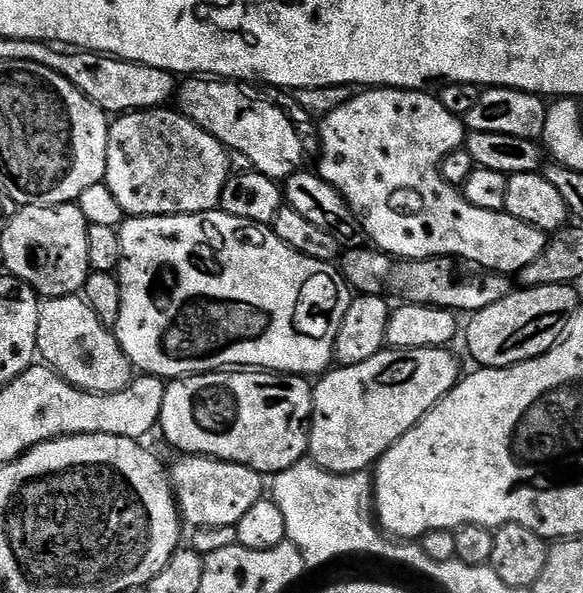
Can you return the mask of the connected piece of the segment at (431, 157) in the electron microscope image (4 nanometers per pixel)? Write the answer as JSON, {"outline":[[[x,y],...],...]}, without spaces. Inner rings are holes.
{"outline":[[[411,88],[360,90],[352,95],[350,102],[335,108],[329,116],[323,117],[319,124],[320,168],[318,167],[318,175],[326,182],[330,182],[330,186],[334,186],[334,190],[338,190],[338,194],[342,194],[342,198],[346,198],[350,210],[354,210],[354,214],[359,218],[360,224],[364,228],[365,237],[379,251],[387,252],[389,256],[395,256],[401,260],[435,260],[437,258],[455,258],[457,261],[469,260],[470,263],[476,264],[472,266],[479,266],[490,272],[518,274],[526,266],[530,266],[530,262],[534,262],[534,258],[538,258],[538,254],[542,254],[542,250],[548,245],[549,237],[542,230],[514,218],[506,211],[495,212],[494,210],[482,210],[478,206],[470,206],[470,202],[466,202],[461,189],[453,188],[451,184],[444,181],[440,173],[440,163],[444,161],[446,154],[450,154],[454,149],[463,145],[466,139],[466,124],[461,117],[450,114],[450,110],[446,110],[446,106],[442,106],[439,95],[432,93],[431,96],[428,90],[413,90]]]}

